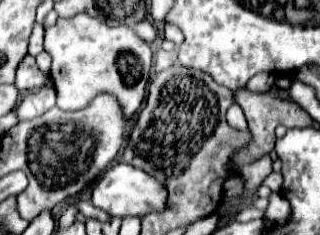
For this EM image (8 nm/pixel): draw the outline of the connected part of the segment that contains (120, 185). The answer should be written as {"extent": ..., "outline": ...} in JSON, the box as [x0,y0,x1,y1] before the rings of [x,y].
{"extent":[91,162,167,216],"outline":[[[125,162],[115,164],[109,168],[103,178],[93,186],[93,196],[91,196],[93,206],[105,210],[111,216],[145,216],[149,212],[161,212],[167,202],[167,190],[163,188],[161,182],[151,178],[149,174],[141,172],[139,168],[133,168]]]}

